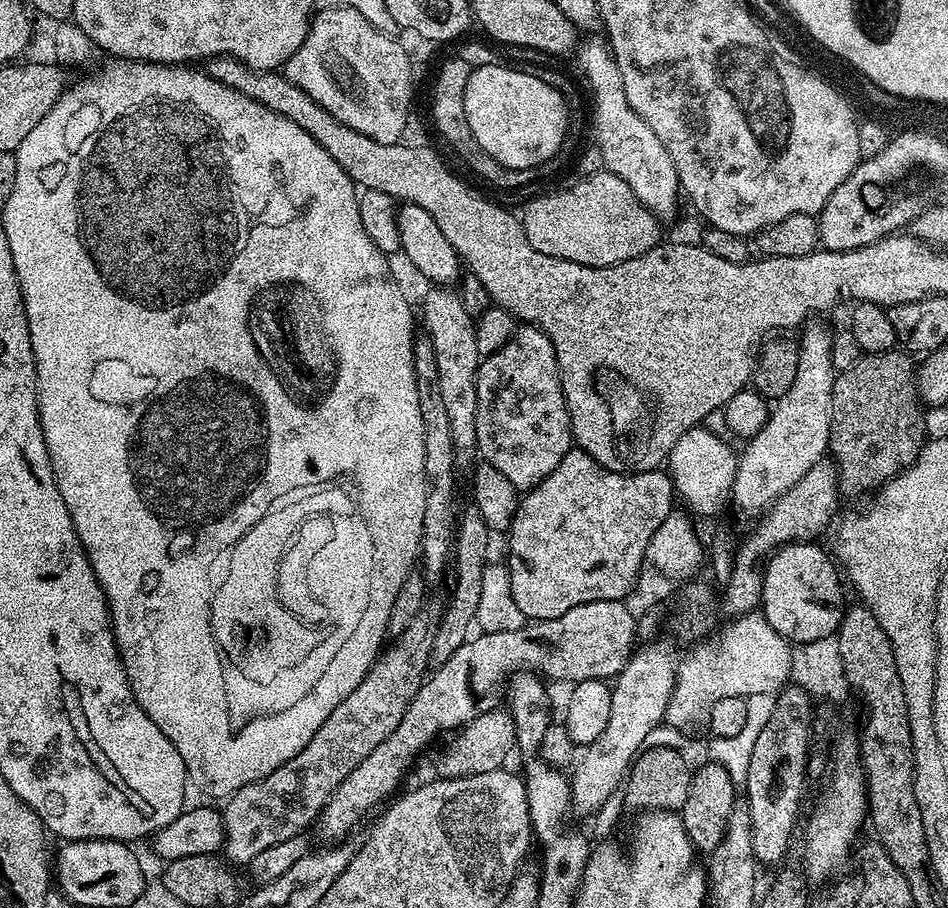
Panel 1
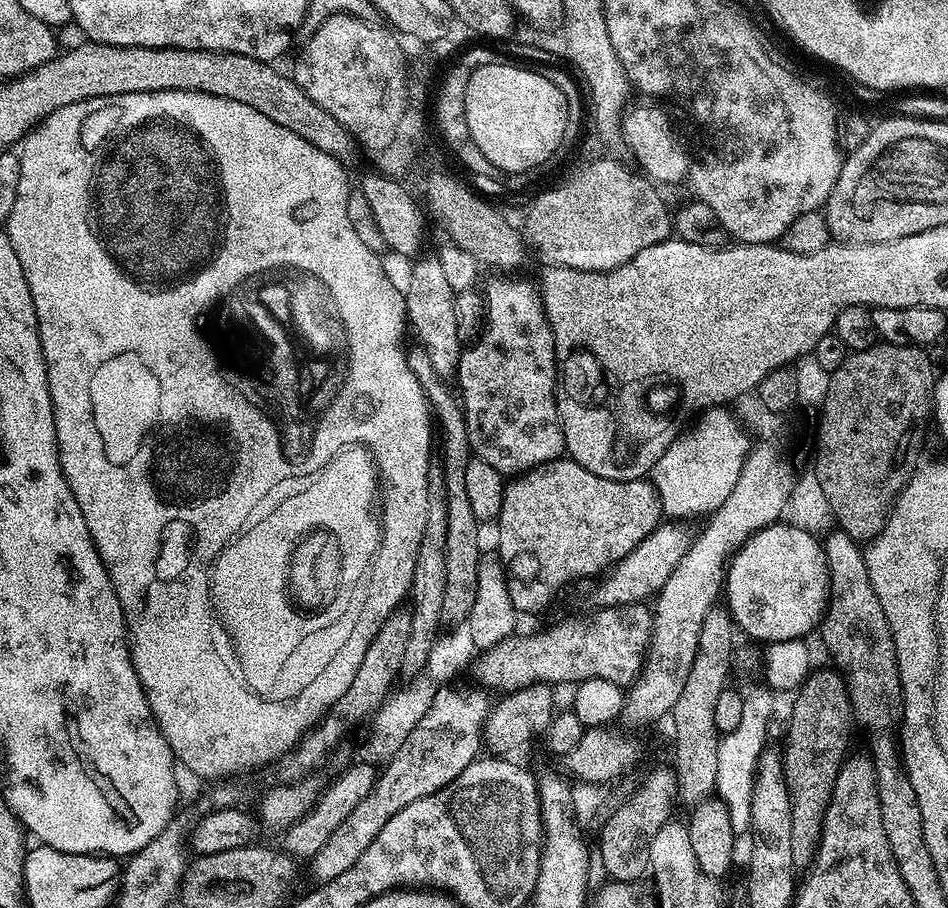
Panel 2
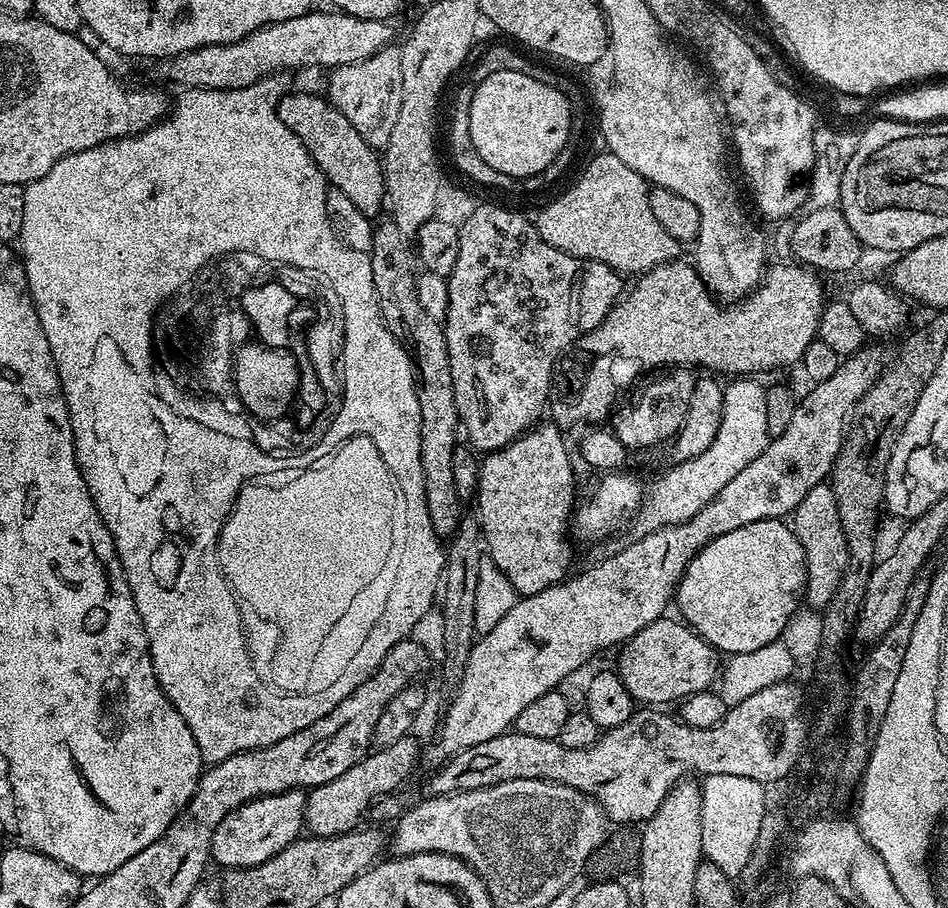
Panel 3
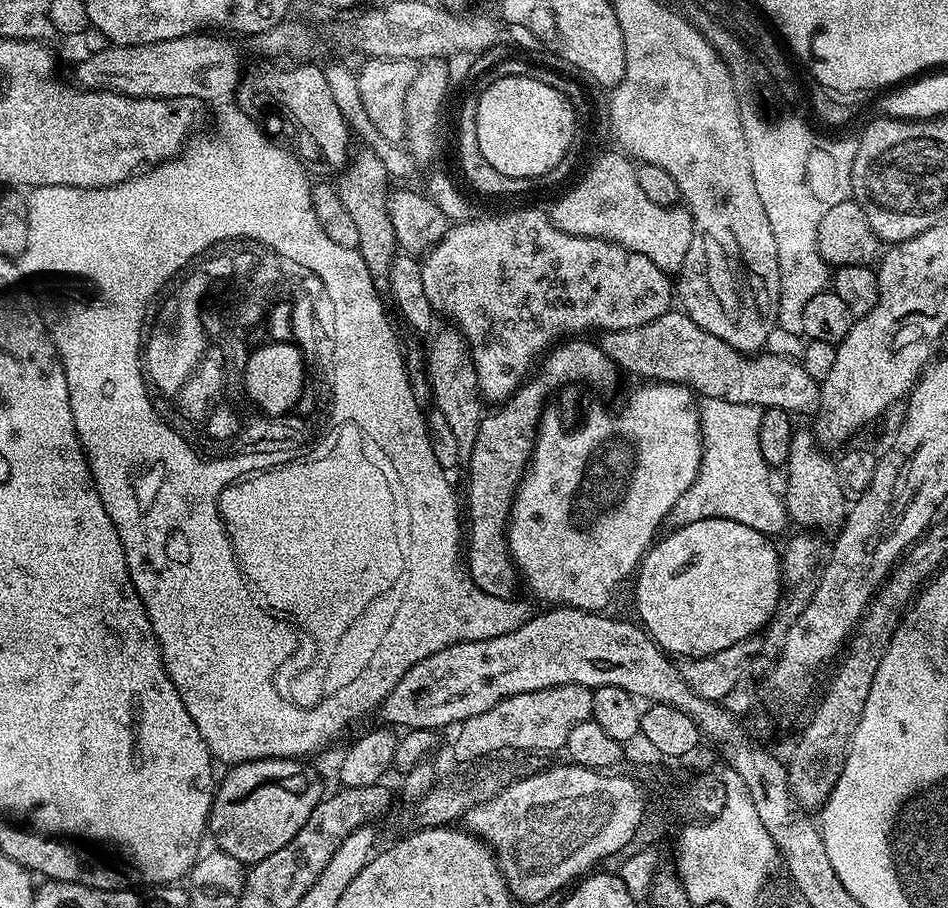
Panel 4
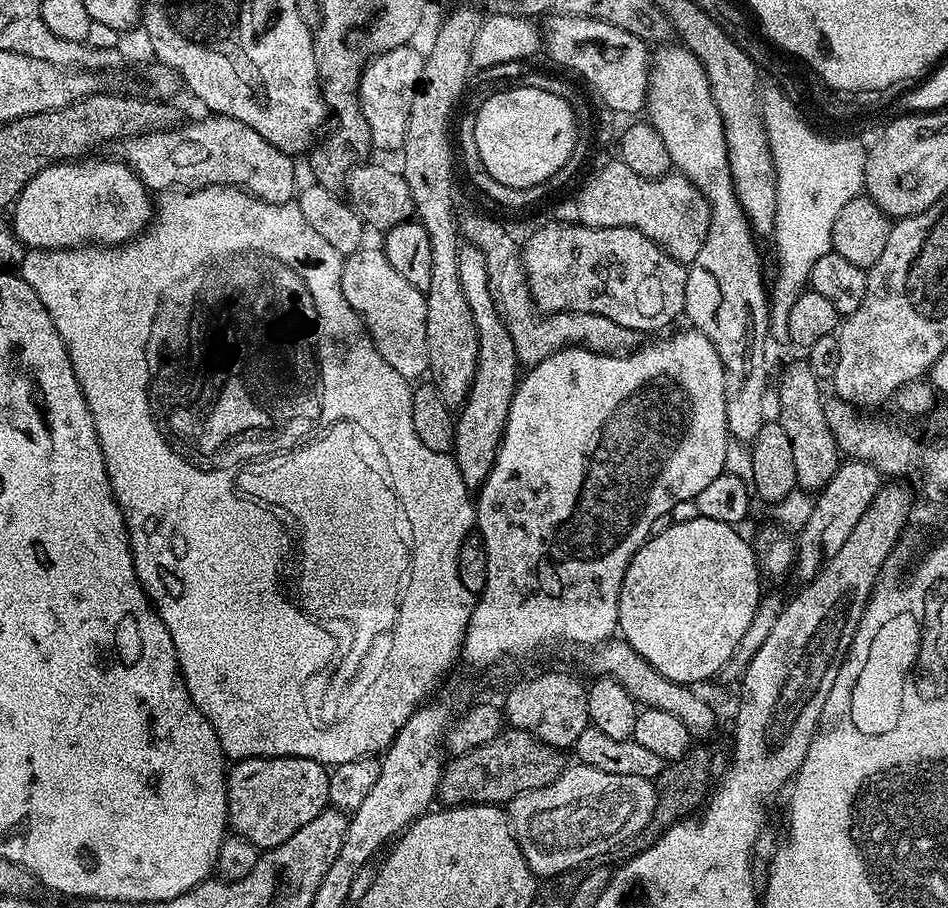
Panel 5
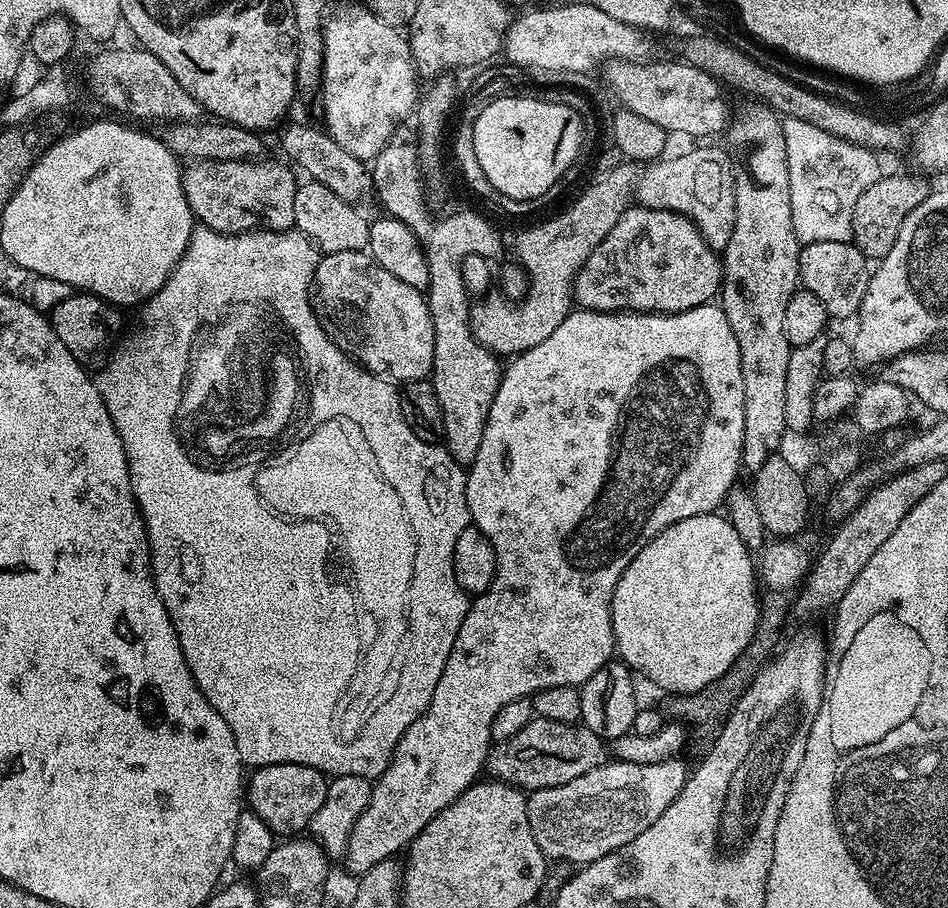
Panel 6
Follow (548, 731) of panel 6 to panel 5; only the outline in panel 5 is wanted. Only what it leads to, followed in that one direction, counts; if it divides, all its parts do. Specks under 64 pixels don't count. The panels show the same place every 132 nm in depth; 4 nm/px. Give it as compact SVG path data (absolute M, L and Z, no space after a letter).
M506 728L486 746L478 746L461 756L451 757L443 765L440 785L436 791L439 803L444 806L458 804L507 805L526 790L538 790L564 772L565 753L546 742L533 738L526 731Z

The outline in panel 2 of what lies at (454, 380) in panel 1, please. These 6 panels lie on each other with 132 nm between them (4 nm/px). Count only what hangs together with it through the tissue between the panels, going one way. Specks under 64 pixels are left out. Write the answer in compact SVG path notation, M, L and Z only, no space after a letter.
M436 254L421 255L411 261L412 269L408 272L408 285L403 285L404 314L407 323L416 331L424 352L428 355L428 364L440 378L452 378L460 364L462 341L458 334L458 324L454 322L454 298L456 293L445 279L442 265Z

